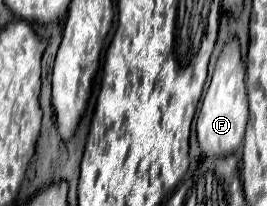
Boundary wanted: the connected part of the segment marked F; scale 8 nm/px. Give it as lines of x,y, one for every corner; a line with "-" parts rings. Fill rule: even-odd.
236,39
228,41
218,63
214,69
212,83
204,95
198,119
196,119
196,133
200,149
206,157
224,157
238,151
238,147
244,141
244,131
248,123
248,95
246,95
246,83
244,83
246,67
242,63
240,45

